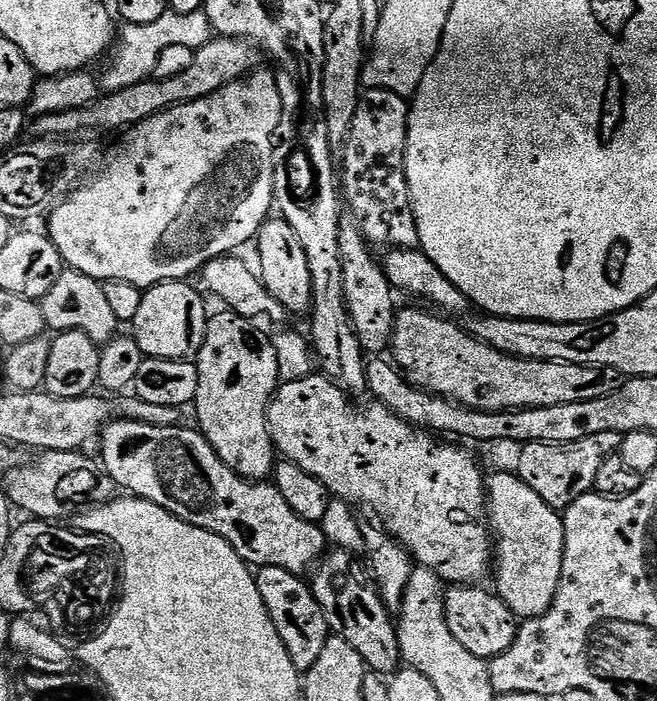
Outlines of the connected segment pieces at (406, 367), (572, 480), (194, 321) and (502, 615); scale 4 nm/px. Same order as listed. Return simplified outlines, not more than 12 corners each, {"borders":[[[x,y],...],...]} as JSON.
{"borders":[[[408,308],[391,355],[408,383],[480,412],[590,402],[614,366],[507,356]],[[619,432],[534,442],[515,471],[548,506],[569,508],[596,487]],[[191,283],[147,289],[130,332],[145,357],[192,360],[210,311]],[[449,587],[450,634],[491,662],[510,650],[518,617],[499,594]]]}

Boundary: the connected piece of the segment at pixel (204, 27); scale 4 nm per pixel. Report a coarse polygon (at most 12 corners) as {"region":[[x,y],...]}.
{"region":[[169,10],[124,24],[99,87],[117,92],[152,76],[162,50],[206,46],[203,10]]}

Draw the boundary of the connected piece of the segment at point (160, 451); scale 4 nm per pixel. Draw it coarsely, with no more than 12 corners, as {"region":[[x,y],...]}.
{"region":[[113,419],[113,485],[303,577],[329,542],[203,432]]}

